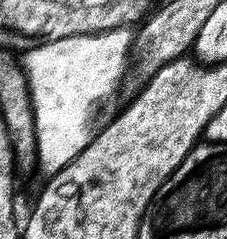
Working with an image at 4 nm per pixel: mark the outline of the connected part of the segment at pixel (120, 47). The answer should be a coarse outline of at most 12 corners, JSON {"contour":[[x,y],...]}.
{"contour":[[126,27],[23,53],[36,163],[60,172],[129,75]]}

